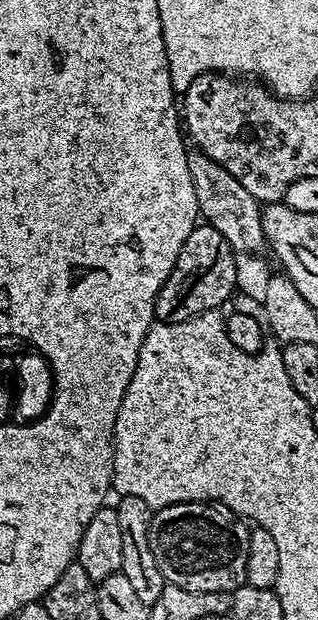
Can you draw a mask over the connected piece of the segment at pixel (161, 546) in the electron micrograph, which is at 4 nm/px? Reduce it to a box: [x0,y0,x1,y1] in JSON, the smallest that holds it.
[149,500,250,593]

